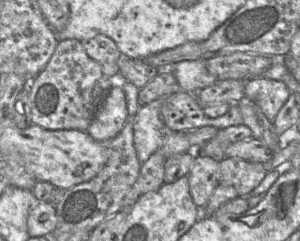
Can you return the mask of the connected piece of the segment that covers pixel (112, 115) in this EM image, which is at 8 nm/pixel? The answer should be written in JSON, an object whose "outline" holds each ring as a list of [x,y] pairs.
{"outline":[[[112,86],[104,97],[86,132],[97,142],[109,142],[127,122],[125,94],[120,86]]]}

